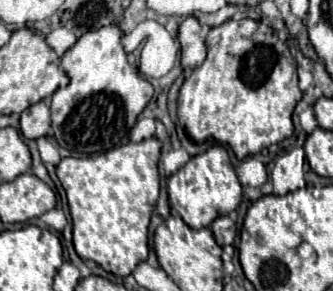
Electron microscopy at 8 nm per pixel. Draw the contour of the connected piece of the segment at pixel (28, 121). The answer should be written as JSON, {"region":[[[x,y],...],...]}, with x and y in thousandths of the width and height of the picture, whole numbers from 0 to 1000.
{"region":[[[132,347],[102,354],[60,395],[60,443],[78,478],[114,478],[150,450],[150,375]]]}

